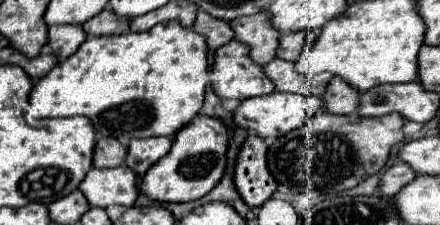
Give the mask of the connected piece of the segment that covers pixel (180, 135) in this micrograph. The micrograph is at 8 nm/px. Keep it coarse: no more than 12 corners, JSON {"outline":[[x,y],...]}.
{"outline":[[195,116],[141,176],[141,194],[181,204],[225,172],[229,132]]}

